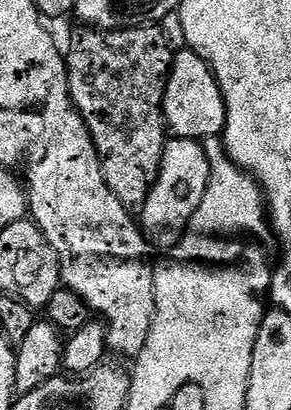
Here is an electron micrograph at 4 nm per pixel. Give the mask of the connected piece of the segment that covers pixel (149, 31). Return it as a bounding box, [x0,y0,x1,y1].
[66,24,174,211]

